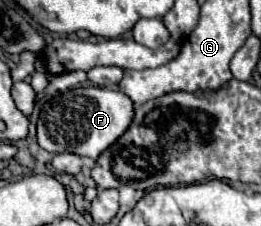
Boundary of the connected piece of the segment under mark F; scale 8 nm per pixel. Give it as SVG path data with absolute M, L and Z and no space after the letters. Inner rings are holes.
M89 86L89 88L73 88L65 94L57 94L47 100L41 108L39 122L37 122L37 140L39 146L59 154L59 152L73 152L77 156L87 156L97 160L125 130L131 126L135 116L133 102L127 94L119 90Z

